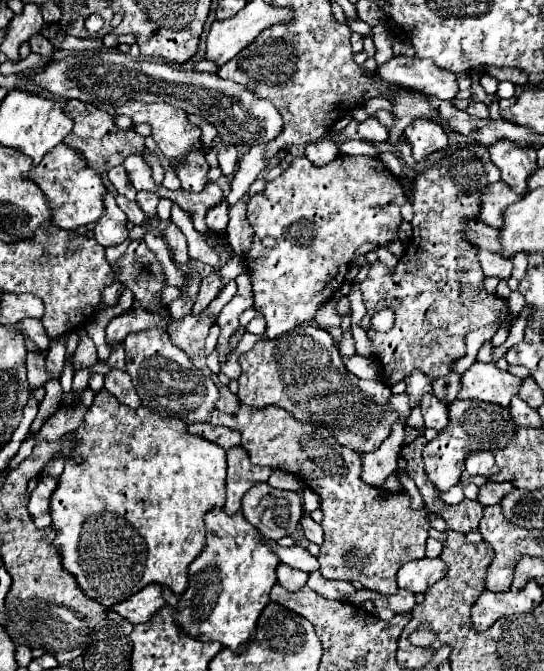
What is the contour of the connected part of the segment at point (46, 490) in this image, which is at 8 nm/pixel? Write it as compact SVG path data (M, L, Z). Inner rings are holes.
M42 478L38 486L34 488L28 504L28 512L38 528L52 526L52 516L50 516L50 496L56 488L58 478Z

